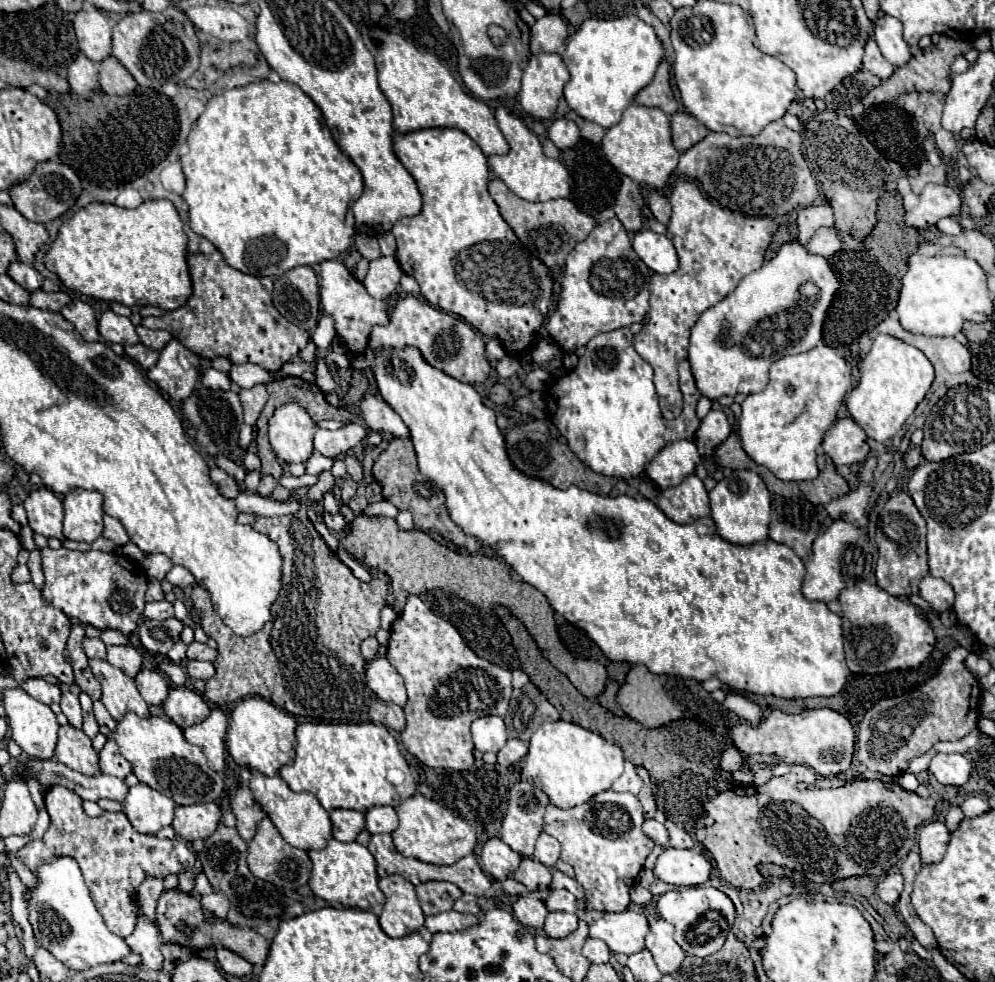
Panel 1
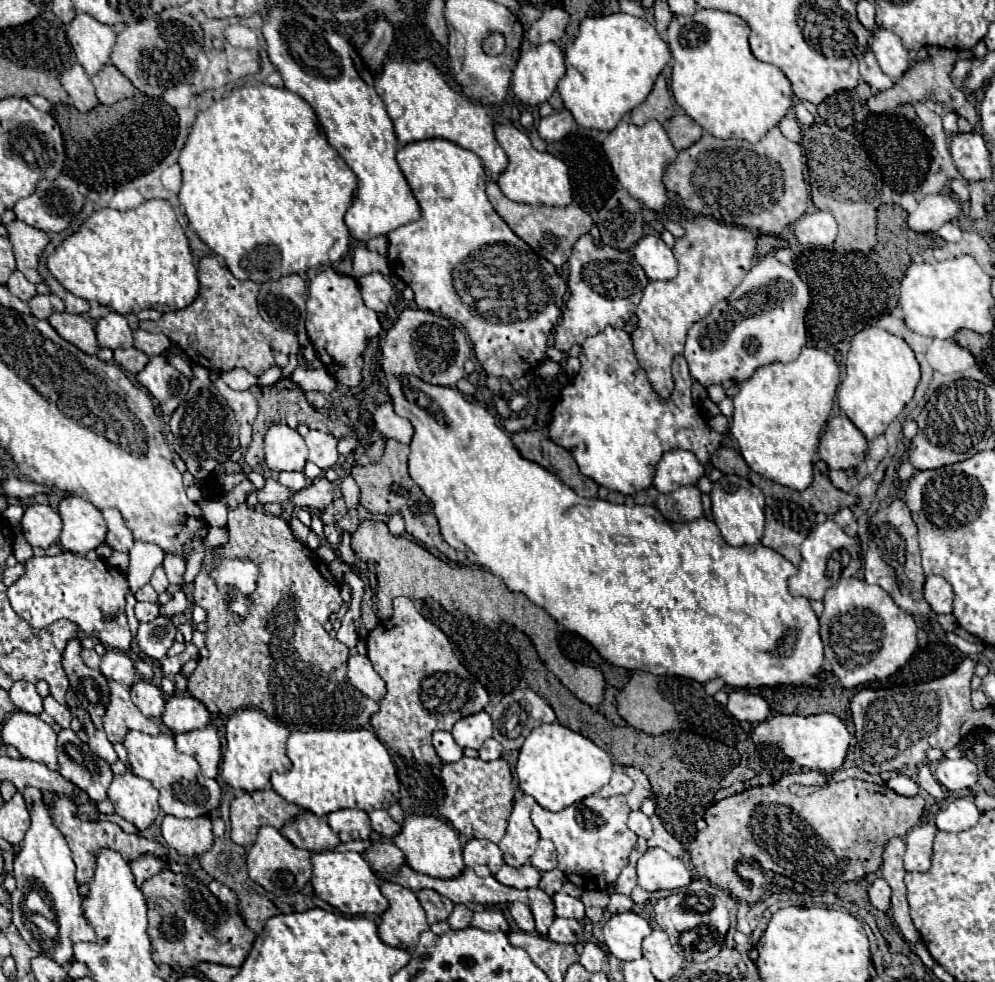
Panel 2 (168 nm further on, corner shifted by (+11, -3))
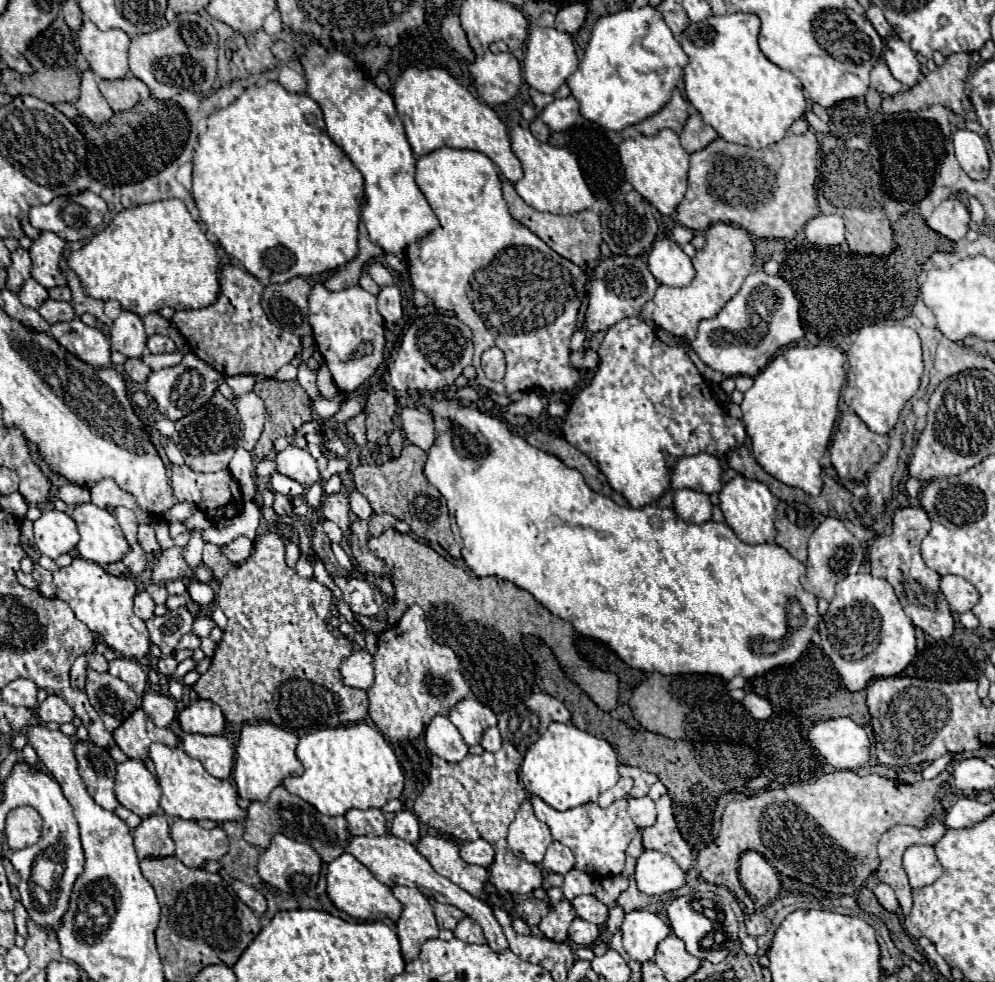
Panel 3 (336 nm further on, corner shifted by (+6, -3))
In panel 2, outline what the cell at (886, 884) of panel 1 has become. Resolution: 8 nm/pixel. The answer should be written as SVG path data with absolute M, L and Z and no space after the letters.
M875 879L869 885L869 899L871 899L871 905L877 907L879 911L887 911L891 907L891 903L889 903L891 887L887 885L885 879Z

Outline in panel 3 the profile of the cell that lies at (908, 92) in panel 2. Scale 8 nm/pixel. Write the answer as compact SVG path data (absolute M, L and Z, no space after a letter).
M970 53L950 55L950 57L946 57L946 63L942 67L924 75L916 87L908 89L900 95L894 95L894 97L884 97L882 109L884 109L884 113L900 113L900 111L922 111L922 109L930 109L932 105L944 105L946 109L954 111L956 115L962 115L964 119L974 121L976 113L964 93L968 73L970 73Z

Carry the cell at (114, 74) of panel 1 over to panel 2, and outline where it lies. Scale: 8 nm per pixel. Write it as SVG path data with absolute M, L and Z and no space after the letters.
M105 65L93 77L93 85L95 85L95 93L97 93L99 103L105 103L105 105L133 97L133 93L135 93L135 87L131 85L131 81L127 77L123 77L117 71L117 67L113 67L113 65Z

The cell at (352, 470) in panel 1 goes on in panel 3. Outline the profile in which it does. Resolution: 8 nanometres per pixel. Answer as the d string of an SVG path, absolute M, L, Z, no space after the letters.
M354 491L354 493L350 493L350 507L352 507L352 513L358 517L358 519L364 519L364 521L368 521L372 515L374 515L374 511L372 511L372 507L370 507L370 503L368 503L368 499L364 497L364 495L360 495L358 491Z

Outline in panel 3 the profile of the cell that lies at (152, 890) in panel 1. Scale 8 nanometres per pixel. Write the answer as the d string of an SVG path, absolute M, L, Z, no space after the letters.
M164 815L146 817L134 829L134 843L136 843L140 859L148 855L156 855L156 857L174 855L174 841L170 839L168 821Z

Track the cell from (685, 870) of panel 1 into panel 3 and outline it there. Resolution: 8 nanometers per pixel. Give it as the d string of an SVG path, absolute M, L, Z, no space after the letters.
M642 851L634 871L636 885L646 895L662 895L676 891L686 883L686 873L676 861L660 851Z

